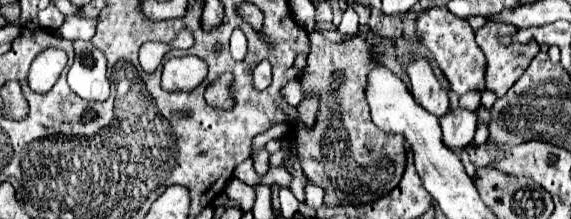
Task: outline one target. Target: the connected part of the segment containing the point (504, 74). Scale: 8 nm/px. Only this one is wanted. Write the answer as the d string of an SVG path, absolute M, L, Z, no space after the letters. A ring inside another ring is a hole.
M487 22L483 28L477 30L477 44L487 58L485 88L495 92L497 98L501 98L517 82L521 72L539 52L537 42L511 44L511 46L501 46L497 42L499 36L511 36L511 34L515 34L513 26L495 22Z

